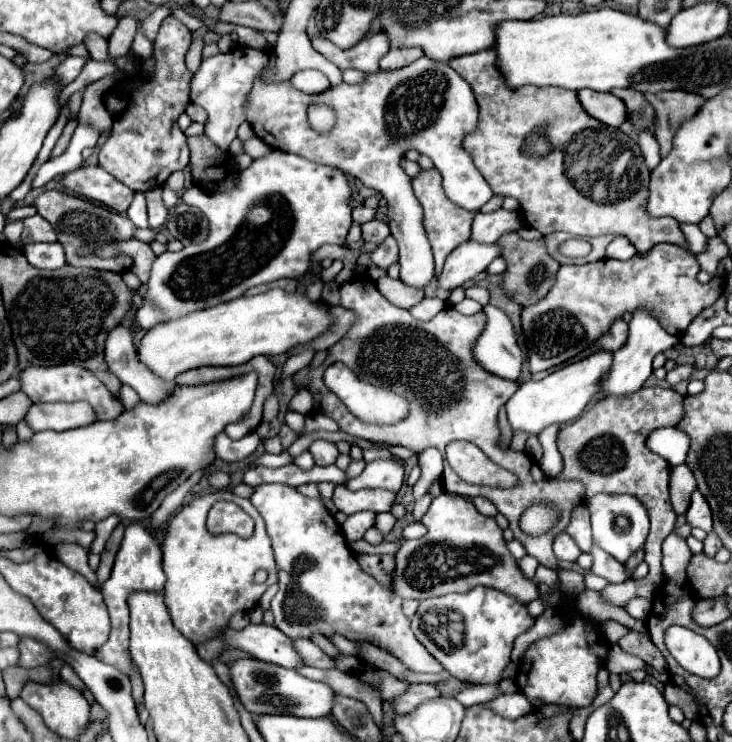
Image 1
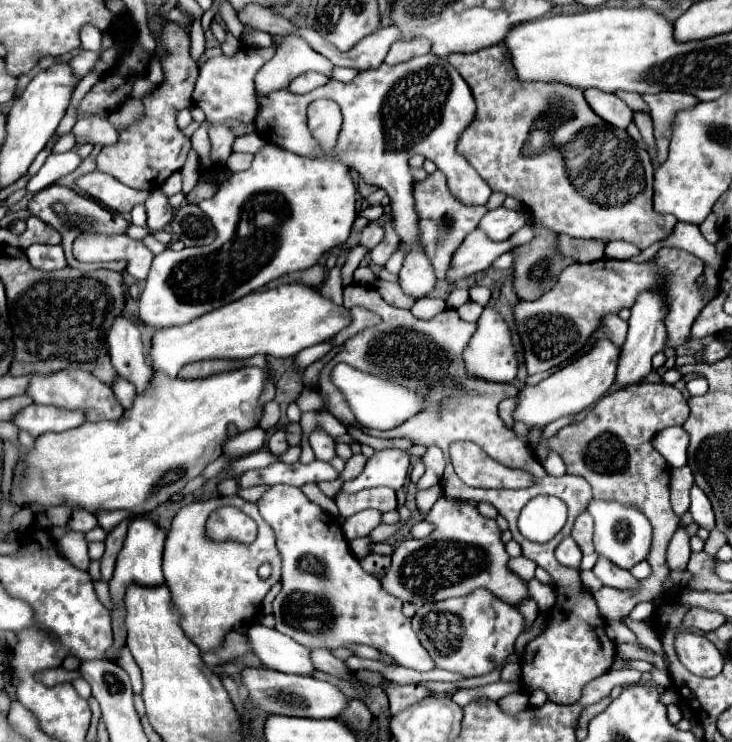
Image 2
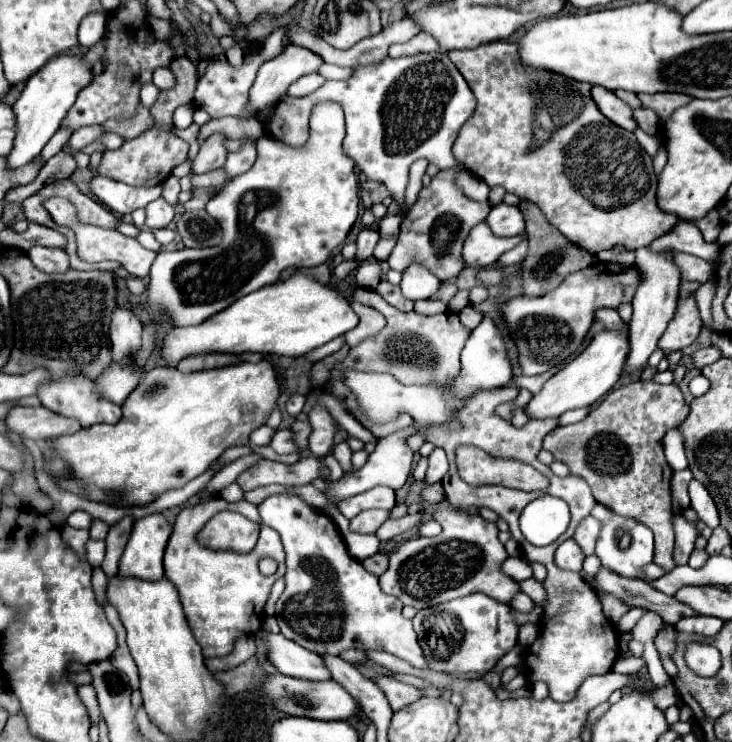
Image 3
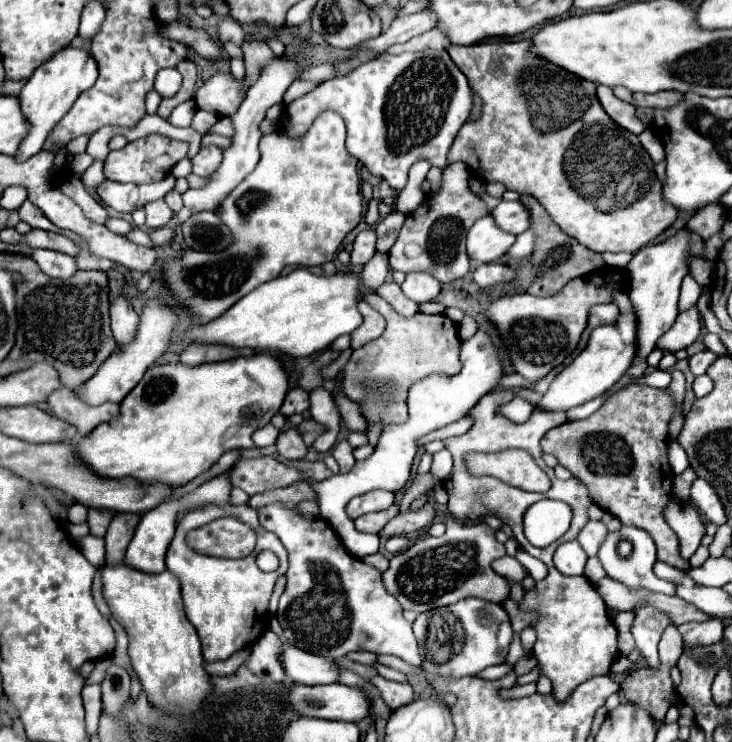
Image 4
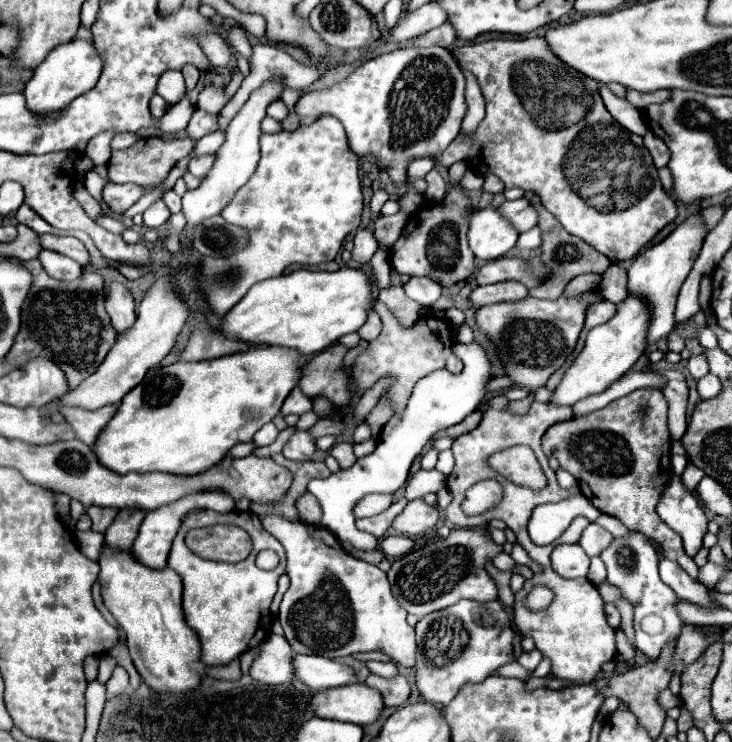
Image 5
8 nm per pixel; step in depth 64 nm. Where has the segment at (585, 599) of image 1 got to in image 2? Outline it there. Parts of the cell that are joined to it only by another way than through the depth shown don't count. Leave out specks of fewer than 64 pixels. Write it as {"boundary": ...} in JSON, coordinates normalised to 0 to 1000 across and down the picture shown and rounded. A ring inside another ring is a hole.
{"boundary":[[[859,830],[851,832],[848,837],[867,853],[873,865],[876,865],[878,871],[893,876],[893,879],[899,879],[914,899],[913,885],[904,876],[904,869],[896,852],[881,837],[866,837]]]}

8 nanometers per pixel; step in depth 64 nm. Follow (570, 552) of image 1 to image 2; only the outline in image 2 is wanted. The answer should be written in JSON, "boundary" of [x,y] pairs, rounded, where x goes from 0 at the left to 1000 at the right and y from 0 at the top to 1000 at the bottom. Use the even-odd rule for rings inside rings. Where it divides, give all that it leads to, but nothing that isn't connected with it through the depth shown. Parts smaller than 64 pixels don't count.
{"boundary":[[[773,722],[760,739],[760,755],[765,760],[770,760],[770,763],[790,765],[792,763],[792,752],[795,752],[795,744],[792,744],[790,733],[779,722]]]}

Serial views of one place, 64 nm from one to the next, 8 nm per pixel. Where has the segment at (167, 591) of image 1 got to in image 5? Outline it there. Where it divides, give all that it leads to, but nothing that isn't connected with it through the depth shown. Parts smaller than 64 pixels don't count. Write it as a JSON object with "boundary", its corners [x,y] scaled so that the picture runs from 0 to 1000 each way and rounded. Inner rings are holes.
{"boundary":[[[268,687],[268,690],[257,693],[249,701],[249,709],[238,725],[238,733],[235,733],[235,741],[230,749],[230,763],[249,776],[251,830],[254,830],[257,844],[265,846],[273,860],[276,892],[281,898],[311,895],[317,887],[328,884],[331,879],[350,873],[363,860],[363,844],[366,844],[366,854],[369,854],[369,846],[372,846],[369,814],[377,801],[380,779],[391,771],[391,744],[388,744],[385,733],[358,712],[358,706],[347,690],[317,687],[309,693],[301,693],[292,687]],[[290,706],[322,706],[322,709],[333,712],[344,722],[344,730],[347,730],[344,747],[331,757],[311,760],[311,757],[279,755],[279,752],[268,749],[265,744],[260,744],[257,736],[251,733],[254,717],[262,712],[290,709]],[[361,739],[369,739],[383,749],[383,760],[377,763],[377,768],[363,771],[347,760],[350,747]]]}

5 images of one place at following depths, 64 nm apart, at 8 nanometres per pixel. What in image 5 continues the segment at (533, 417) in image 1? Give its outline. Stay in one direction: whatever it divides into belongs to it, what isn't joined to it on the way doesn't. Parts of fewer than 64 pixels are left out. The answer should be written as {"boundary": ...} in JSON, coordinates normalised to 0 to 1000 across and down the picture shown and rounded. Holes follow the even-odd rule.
{"boundary":[[[858,396],[858,402],[850,410],[844,410],[844,420],[836,431],[803,447],[798,472],[770,501],[765,518],[754,528],[751,542],[760,547],[784,547],[795,536],[825,528],[833,518],[839,518],[847,507],[852,507],[866,493],[866,488],[880,477],[883,447],[885,447],[885,418],[880,407]]]}

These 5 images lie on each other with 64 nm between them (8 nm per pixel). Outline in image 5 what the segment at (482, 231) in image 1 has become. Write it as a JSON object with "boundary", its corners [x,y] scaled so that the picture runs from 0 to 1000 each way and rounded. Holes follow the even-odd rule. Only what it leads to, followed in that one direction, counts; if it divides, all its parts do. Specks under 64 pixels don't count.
{"boundary":[[[719,267],[710,270],[699,270],[699,272],[689,272],[683,278],[683,288],[699,302],[705,305],[708,313],[719,313],[724,307],[732,305],[732,283],[724,278],[724,272]]]}

